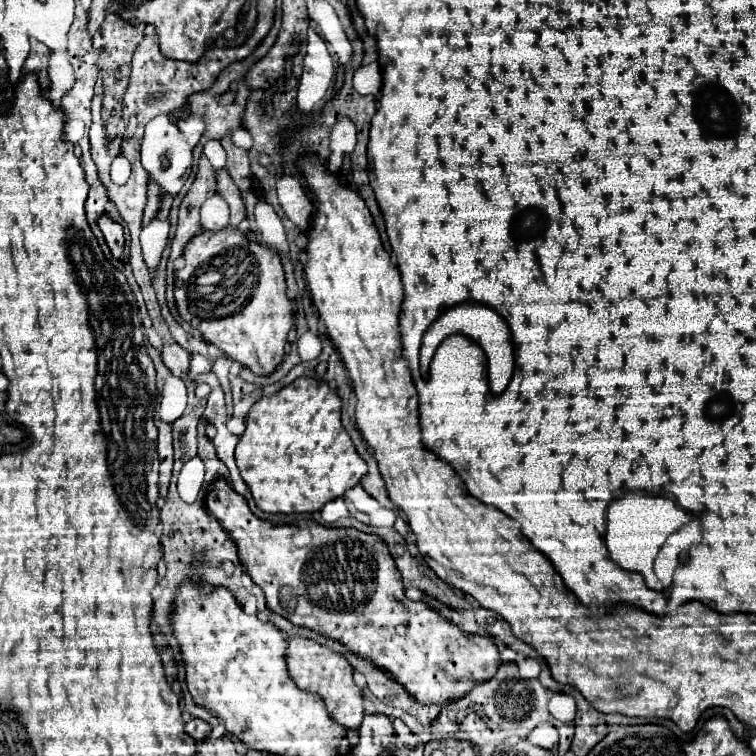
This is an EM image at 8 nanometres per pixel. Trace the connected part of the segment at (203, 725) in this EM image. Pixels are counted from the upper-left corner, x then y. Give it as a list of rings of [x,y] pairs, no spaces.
[[[191,718],[191,720],[185,724],[185,730],[189,730],[189,734],[191,734],[195,740],[203,740],[203,738],[207,738],[207,736],[209,736],[211,726],[209,726],[205,720]]]

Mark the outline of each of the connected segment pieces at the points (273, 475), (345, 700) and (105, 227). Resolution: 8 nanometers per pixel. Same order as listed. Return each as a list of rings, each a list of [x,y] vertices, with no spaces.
[[[303,376],[281,388],[277,394],[263,396],[251,406],[245,422],[247,428],[239,438],[235,460],[257,508],[263,512],[291,514],[321,510],[325,502],[343,496],[349,488],[359,484],[363,474],[367,474],[365,460],[357,454],[349,434],[341,426],[341,398],[323,380]]]
[[[293,636],[287,640],[285,662],[287,662],[287,670],[289,670],[289,676],[293,678],[293,682],[303,690],[317,692],[325,700],[329,716],[337,724],[357,730],[357,726],[361,724],[361,718],[365,716],[363,694],[361,694],[361,688],[353,682],[351,664],[341,654],[329,650],[327,646],[323,646],[315,640]]]
[[[101,216],[97,224],[99,224],[99,228],[101,228],[101,232],[103,232],[103,236],[105,236],[109,248],[111,248],[111,254],[113,254],[115,258],[121,258],[121,254],[123,254],[123,244],[125,244],[123,226],[117,224],[115,220],[111,220],[109,216]]]

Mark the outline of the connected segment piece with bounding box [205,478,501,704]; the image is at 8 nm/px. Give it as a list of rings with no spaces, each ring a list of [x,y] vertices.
[[[217,478],[207,490],[207,512],[237,546],[239,560],[253,578],[253,582],[265,592],[267,606],[297,626],[311,628],[327,638],[343,642],[357,656],[369,658],[377,668],[389,672],[409,694],[421,704],[445,704],[461,694],[469,692],[477,682],[489,680],[501,664],[499,650],[493,640],[479,634],[467,634],[455,624],[445,620],[437,610],[425,602],[413,602],[405,596],[401,574],[389,554],[389,548],[379,536],[359,532],[357,528],[331,528],[313,522],[313,544],[295,546],[293,534],[297,526],[275,526],[257,518],[245,498],[237,494],[225,478]]]

